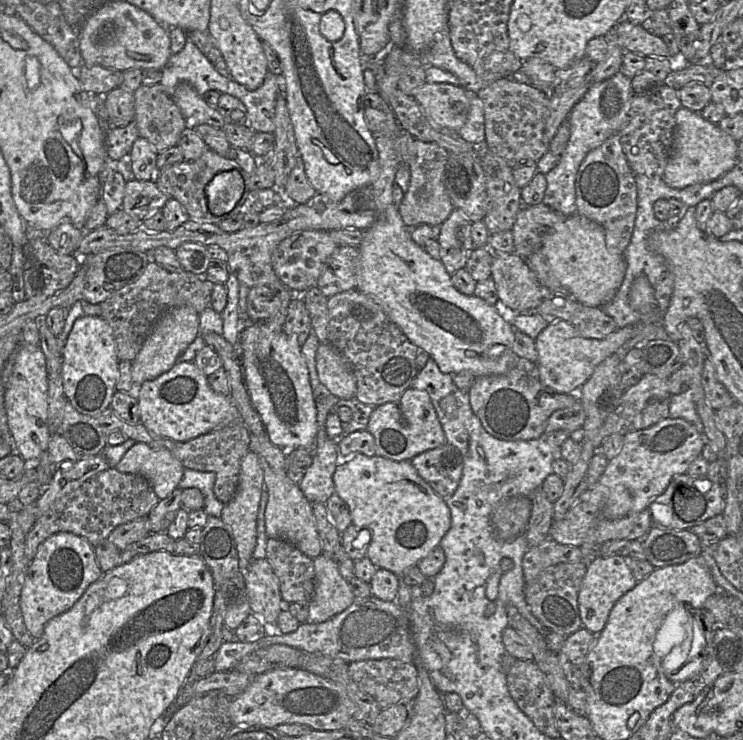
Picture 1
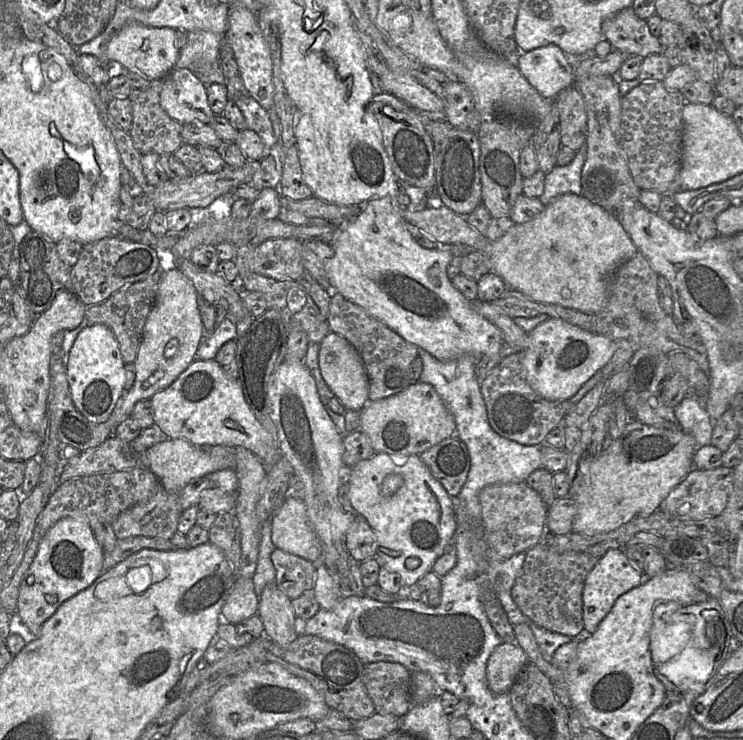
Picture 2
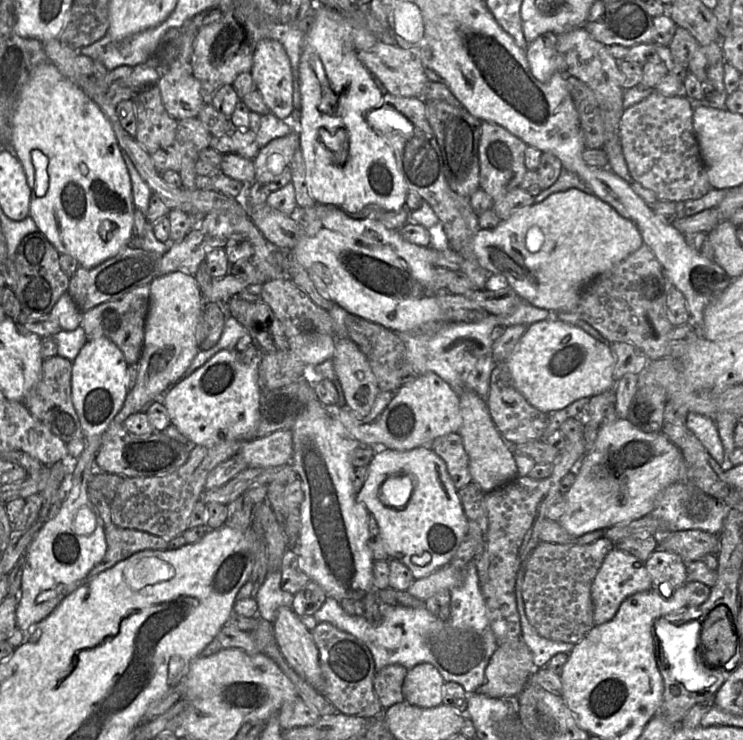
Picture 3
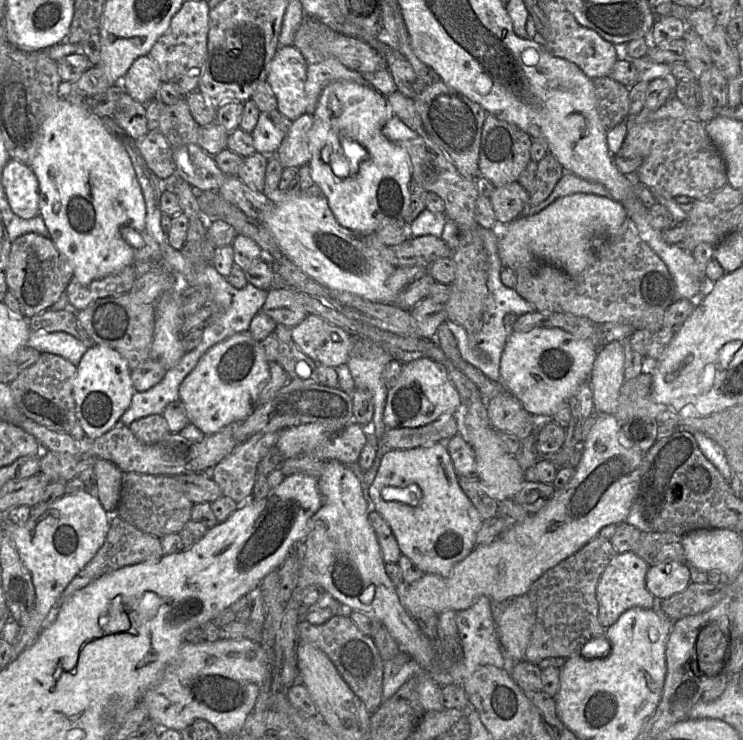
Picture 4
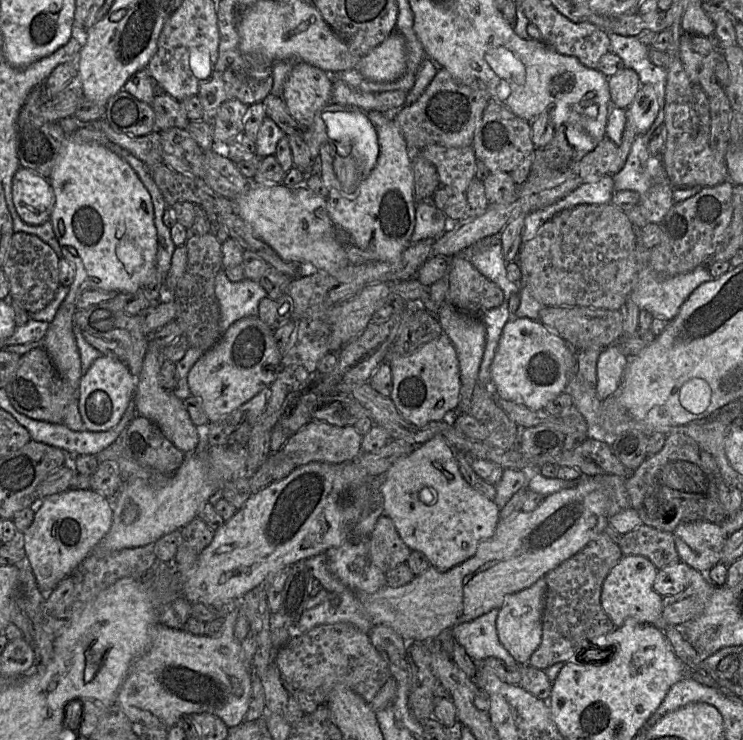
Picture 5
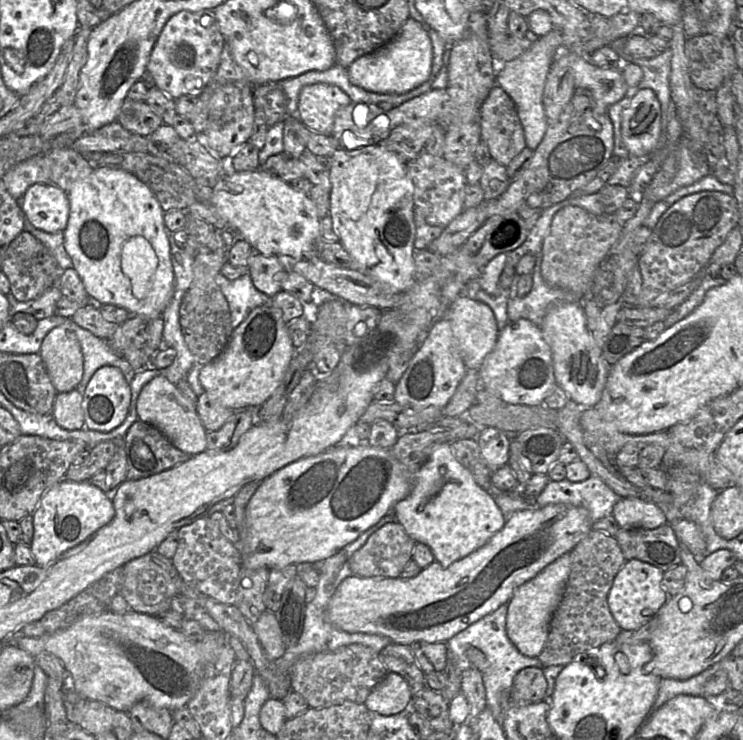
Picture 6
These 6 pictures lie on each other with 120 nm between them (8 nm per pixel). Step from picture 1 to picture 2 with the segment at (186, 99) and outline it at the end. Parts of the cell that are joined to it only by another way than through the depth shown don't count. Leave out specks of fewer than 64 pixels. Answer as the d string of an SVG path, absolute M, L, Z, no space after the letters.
M175 68L163 79L160 105L181 124L209 124L215 114L208 103L207 85L188 68Z

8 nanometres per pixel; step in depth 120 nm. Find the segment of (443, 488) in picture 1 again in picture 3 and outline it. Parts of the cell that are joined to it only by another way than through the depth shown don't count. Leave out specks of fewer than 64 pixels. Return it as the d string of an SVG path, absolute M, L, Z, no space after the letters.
M452 432L434 439L430 449L444 460L456 490L471 483L469 458L458 433Z

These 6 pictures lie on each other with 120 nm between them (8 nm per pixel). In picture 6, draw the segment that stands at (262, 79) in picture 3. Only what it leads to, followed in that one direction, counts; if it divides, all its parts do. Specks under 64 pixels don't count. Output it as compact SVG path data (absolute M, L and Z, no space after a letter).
M306 85L299 93L298 119L312 130L332 134L336 113L351 102L351 98L336 85Z

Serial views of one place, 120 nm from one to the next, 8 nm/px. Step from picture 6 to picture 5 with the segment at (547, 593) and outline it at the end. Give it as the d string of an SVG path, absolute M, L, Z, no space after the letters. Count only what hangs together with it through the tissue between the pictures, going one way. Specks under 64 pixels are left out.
M541 577L532 586L507 596L499 609L496 619L499 640L520 665L528 663L531 655L541 642L545 593L546 580L545 577Z

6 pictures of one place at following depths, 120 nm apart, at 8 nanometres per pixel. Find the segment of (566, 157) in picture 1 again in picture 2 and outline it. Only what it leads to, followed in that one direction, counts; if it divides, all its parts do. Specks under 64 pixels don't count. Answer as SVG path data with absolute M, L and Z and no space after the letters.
M587 145L576 151L573 160L565 166L555 166L545 175L544 191L538 198L545 206L563 194L581 195L581 172L586 158Z

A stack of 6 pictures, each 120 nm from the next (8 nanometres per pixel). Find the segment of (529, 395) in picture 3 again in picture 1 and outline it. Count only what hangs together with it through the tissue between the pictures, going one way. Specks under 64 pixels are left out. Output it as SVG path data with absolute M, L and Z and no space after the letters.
M558 320L550 323L536 338L540 381L560 394L576 394L607 357L620 354L624 343L635 335L637 324L617 329L603 339L585 338L571 324Z

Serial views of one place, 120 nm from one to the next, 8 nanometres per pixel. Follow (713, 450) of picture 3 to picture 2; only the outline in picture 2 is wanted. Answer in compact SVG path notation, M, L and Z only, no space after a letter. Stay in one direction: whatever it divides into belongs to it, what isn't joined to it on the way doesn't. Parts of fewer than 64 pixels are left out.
M688 394L675 408L674 414L682 429L690 433L698 447L711 444L714 423L705 407L694 395Z

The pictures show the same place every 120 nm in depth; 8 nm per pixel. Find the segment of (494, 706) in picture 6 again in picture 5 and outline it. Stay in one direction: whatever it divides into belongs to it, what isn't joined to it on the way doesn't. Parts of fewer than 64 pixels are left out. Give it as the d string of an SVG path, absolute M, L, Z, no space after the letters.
M494 608L471 621L452 627L452 634L473 661L494 657L508 665L515 665L517 662L503 647L497 634L499 609Z

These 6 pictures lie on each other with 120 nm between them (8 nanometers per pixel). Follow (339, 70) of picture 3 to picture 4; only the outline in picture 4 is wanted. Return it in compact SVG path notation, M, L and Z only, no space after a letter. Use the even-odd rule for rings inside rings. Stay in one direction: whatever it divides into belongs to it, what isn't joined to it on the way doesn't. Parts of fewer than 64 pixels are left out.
M337 80L327 85L321 92L314 110L313 124L309 131L310 160L312 179L320 187L322 195L337 220L343 227L356 234L371 234L385 226L407 227L404 217L410 204L411 164L410 157L401 145L390 140L383 132L385 124L396 115L386 101L386 97L373 87L361 85L356 82ZM346 136L359 142L368 153L358 172L352 176L340 177L336 175L331 162L332 156L338 157L338 146L341 138Z

